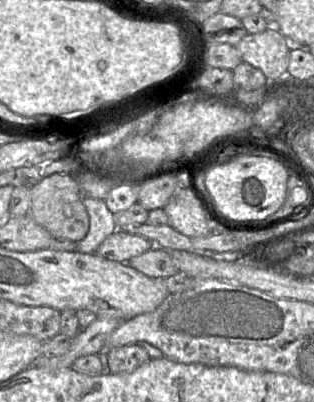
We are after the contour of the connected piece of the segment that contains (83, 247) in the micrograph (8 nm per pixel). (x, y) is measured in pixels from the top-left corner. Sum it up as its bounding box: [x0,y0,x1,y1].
[77,197,117,253]

